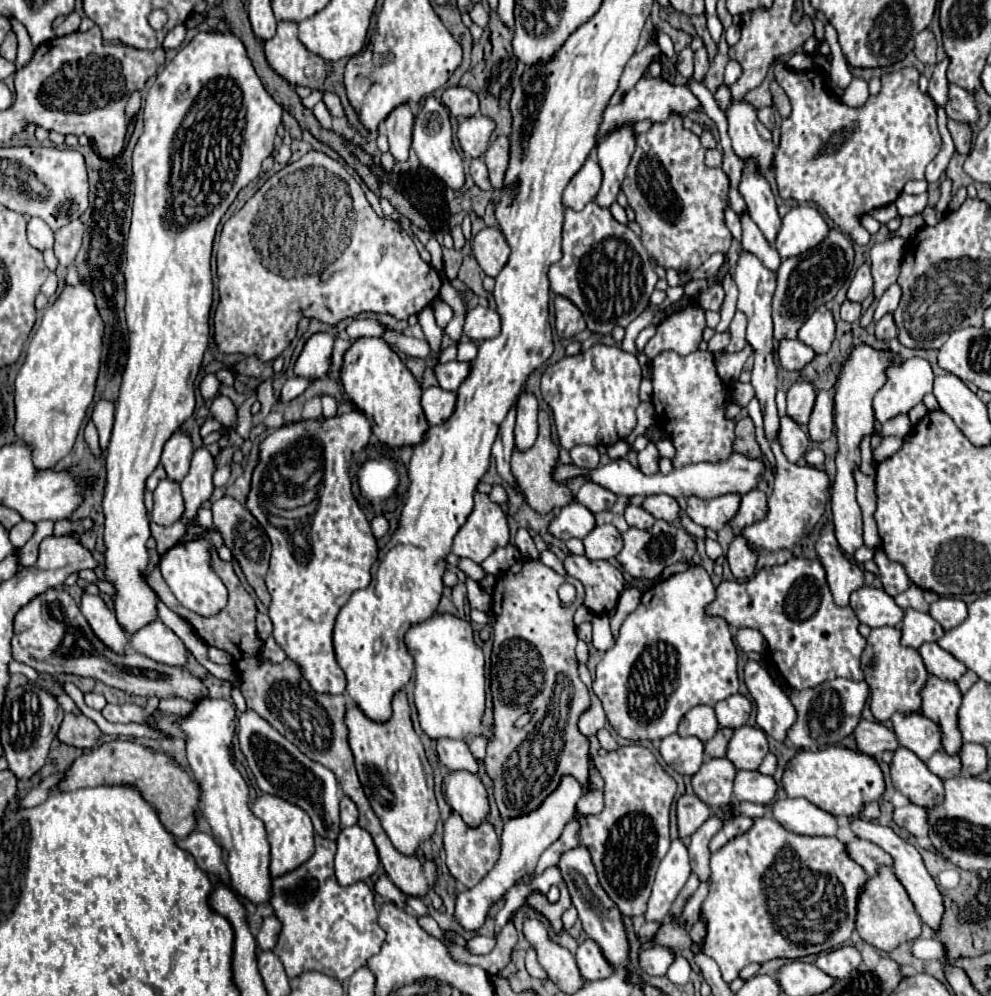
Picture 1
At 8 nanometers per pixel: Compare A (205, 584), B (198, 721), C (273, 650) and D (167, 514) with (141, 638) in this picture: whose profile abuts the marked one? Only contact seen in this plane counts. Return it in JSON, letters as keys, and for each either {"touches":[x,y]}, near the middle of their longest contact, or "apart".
{"A":"apart","B":"apart","C":"apart","D":"apart"}

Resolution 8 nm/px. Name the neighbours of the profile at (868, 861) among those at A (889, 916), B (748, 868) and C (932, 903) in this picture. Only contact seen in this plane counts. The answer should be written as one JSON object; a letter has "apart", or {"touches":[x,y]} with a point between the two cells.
{"A":{"touches":[877,867]},"B":{"touches":[854,861]},"C":{"touches":[878,847]}}

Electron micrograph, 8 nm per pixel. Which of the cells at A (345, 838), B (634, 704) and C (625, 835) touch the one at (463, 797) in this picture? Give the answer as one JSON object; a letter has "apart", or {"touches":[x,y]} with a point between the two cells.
{"A":"apart","B":"apart","C":"apart"}

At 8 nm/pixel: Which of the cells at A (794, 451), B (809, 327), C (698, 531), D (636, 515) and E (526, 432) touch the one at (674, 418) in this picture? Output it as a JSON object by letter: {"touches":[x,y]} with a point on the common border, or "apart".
{"A":"apart","B":"apart","C":"apart","D":"apart","E":"apart"}

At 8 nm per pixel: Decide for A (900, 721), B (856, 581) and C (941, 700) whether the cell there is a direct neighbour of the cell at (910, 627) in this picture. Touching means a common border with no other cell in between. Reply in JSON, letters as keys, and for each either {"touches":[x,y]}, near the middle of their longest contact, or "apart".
{"A":"apart","B":"apart","C":"apart"}

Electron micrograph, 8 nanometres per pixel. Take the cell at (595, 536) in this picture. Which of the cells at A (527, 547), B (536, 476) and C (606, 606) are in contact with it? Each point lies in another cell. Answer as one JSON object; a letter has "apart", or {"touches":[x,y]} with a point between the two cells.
{"A":"apart","B":"apart","C":{"touches":[594,559]}}

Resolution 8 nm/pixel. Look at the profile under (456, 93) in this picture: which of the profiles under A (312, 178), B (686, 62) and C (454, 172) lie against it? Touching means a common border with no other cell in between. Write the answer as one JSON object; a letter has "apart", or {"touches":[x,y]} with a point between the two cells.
{"A":"apart","B":"apart","C":{"touches":[445,106]}}

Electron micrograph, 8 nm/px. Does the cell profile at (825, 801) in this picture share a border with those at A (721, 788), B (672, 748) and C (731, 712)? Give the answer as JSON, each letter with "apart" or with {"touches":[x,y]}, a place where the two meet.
{"A":"apart","B":"apart","C":"apart"}

